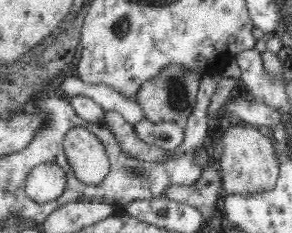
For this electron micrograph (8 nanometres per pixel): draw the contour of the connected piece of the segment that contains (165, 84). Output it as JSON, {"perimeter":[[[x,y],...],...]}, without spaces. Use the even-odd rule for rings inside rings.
{"perimeter":[[[170,62],[163,65],[154,77],[144,80],[142,85],[139,85],[134,93],[134,99],[142,108],[143,117],[152,123],[176,122],[182,124],[193,112],[203,76],[204,73],[200,70],[188,68],[180,62]]]}

